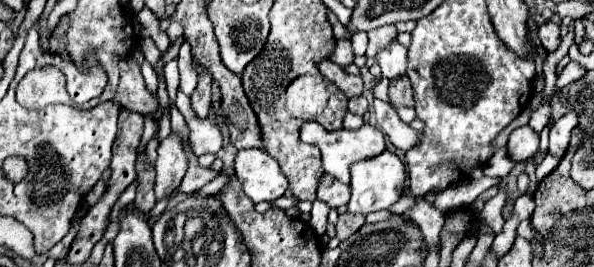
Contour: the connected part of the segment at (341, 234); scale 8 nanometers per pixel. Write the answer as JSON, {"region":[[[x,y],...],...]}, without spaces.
{"region":[[[344,213],[340,215],[338,223],[336,223],[336,237],[340,241],[348,239],[352,233],[356,233],[360,227],[364,225],[364,217],[362,215],[352,215],[352,213]]]}

